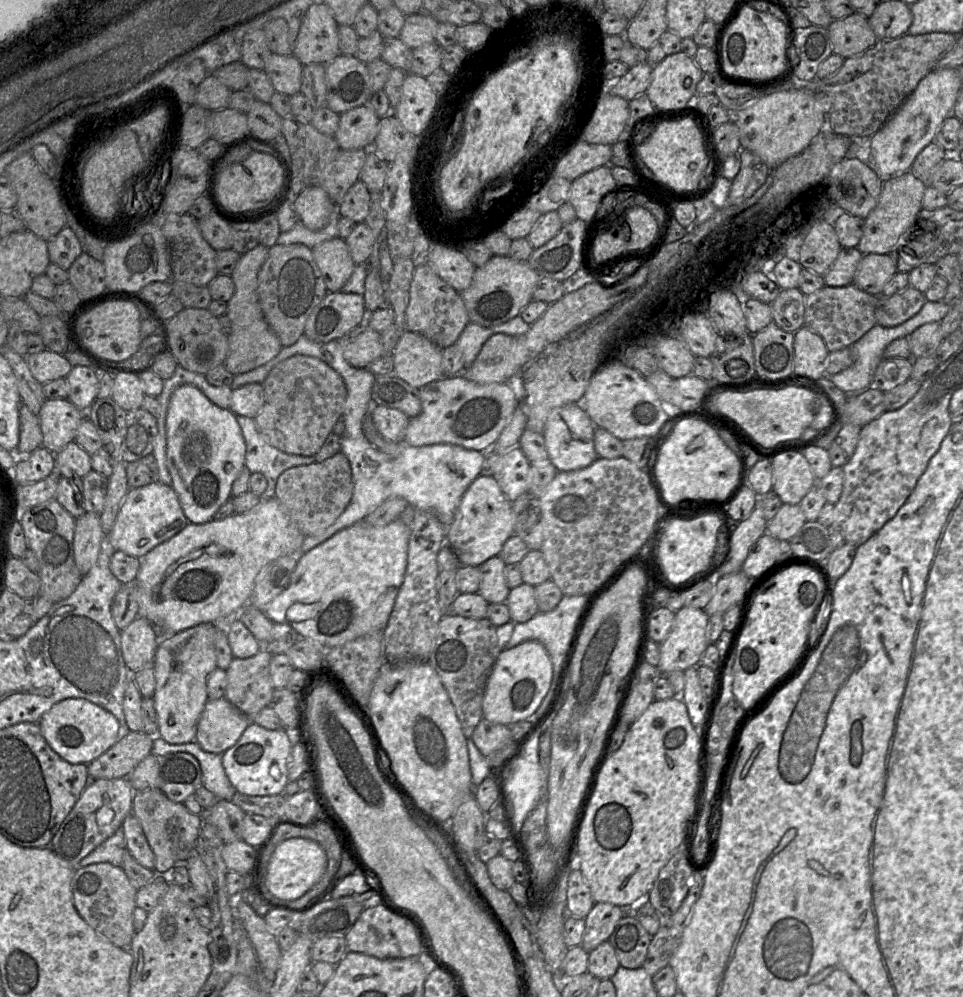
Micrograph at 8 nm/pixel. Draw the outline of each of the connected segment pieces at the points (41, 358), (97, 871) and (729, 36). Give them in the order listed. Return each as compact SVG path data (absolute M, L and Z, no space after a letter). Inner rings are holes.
M45 349L39 353L25 356L32 376L41 384L66 378L72 365L61 354Z
M108 862L73 867L71 890L73 903L79 915L100 935L113 945L129 949L136 933L133 911L138 890L133 887L122 867Z
M765 3L745 6L738 19L728 28L722 44L723 68L731 75L767 79L784 70L784 51L788 29L784 20Z

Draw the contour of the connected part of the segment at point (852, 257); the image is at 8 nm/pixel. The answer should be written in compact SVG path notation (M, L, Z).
M841 247L836 260L823 275L824 284L830 287L853 284L856 270L863 255L857 247Z

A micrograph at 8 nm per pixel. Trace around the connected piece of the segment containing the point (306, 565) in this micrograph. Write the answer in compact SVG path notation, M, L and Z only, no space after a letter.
M401 520L383 527L359 522L339 531L324 543L298 556L289 586L266 606L264 613L273 623L288 624L303 638L311 638L325 648L342 646L366 635L382 633L404 581L409 538L410 530Z

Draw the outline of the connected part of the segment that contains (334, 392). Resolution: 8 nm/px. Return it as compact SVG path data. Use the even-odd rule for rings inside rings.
M298 354L278 363L262 385L265 402L254 418L260 434L285 453L314 456L342 416L347 398L342 377L322 360Z

